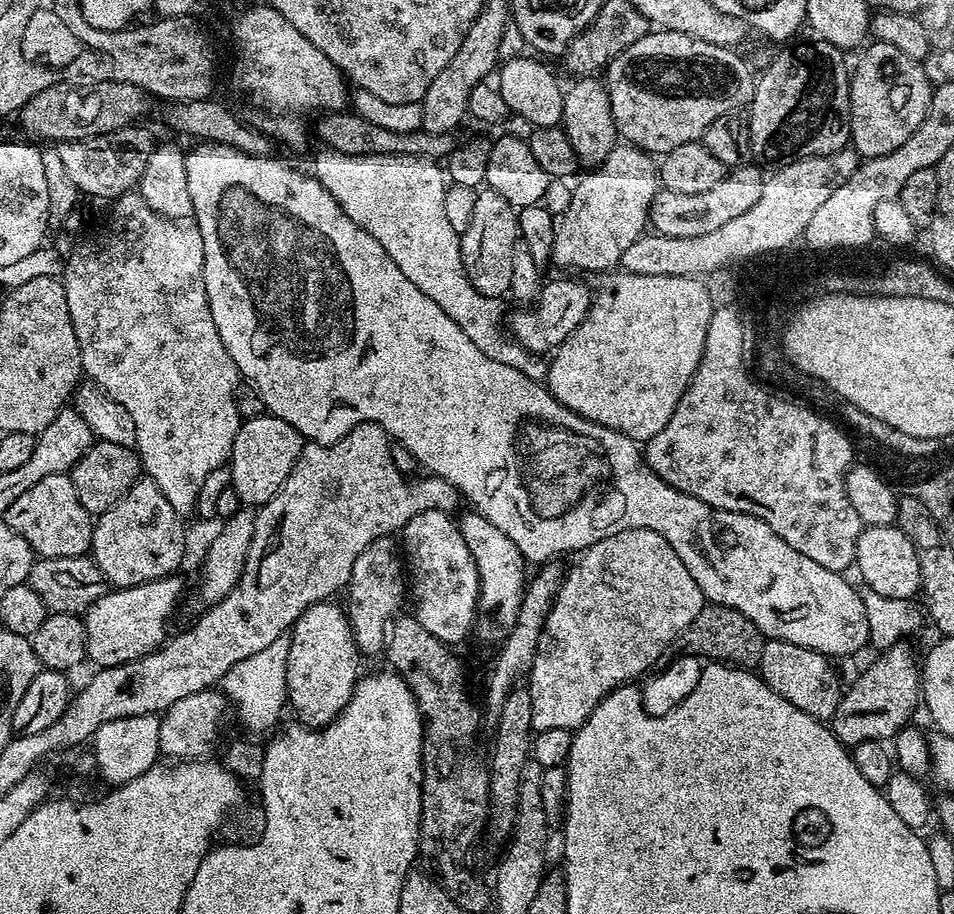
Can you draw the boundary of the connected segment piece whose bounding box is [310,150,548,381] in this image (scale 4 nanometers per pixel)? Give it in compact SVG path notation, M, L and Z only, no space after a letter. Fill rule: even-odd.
M321 150L316 156L310 168L311 175L316 177L318 183L324 187L338 202L338 206L352 221L366 234L370 234L386 250L386 254L442 310L446 315L458 322L458 330L486 354L486 358L494 358L494 362L502 362L506 366L514 366L514 370L522 370L531 380L543 381L548 375L548 364L539 355L526 351L521 345L512 339L506 331L505 301L499 296L487 296L478 294L470 282L470 278L464 269L462 262L462 250L460 249L461 233L450 226L446 218L446 206L444 205L444 190L446 176L441 165L437 161L416 156L351 156L331 150Z

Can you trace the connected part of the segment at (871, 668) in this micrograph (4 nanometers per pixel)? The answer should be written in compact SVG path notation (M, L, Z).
M903 640L895 643L894 646L883 649L877 656L876 661L867 664L861 669L858 680L849 685L840 697L838 710L830 721L832 732L845 747L853 748L862 742L870 740L885 741L893 739L897 733L904 727L909 725L909 720L915 710L919 707L922 698L922 676L918 658L914 656L914 652L909 641Z

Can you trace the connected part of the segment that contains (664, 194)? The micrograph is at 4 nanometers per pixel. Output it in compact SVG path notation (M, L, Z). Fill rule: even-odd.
M755 163L743 164L741 168L731 169L718 182L718 186L710 186L710 190L702 190L702 194L678 194L660 190L656 193L650 209L650 224L657 233L670 238L693 238L695 235L707 234L725 225L732 218L744 214L758 202L763 194L765 173L755 168Z

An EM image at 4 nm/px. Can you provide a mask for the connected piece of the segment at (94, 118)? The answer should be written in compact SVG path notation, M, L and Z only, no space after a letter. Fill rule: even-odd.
M97 80L87 86L76 82L61 82L38 90L30 102L26 102L18 113L20 128L33 141L85 140L98 134L110 134L119 128L135 125L136 120L150 103L144 89L113 80Z

